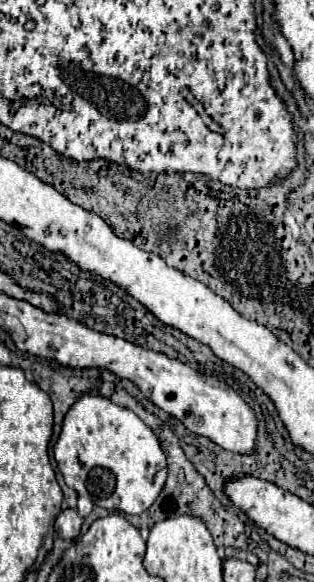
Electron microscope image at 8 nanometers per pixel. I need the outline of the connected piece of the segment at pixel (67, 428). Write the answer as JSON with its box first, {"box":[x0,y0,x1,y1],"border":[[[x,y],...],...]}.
{"box":[53,394,167,514],"border":[[[81,394],[71,404],[53,452],[65,484],[111,512],[143,514],[167,480],[167,456],[155,432],[131,410],[95,394]]]}

